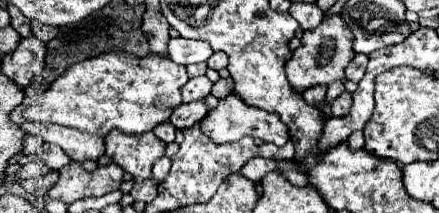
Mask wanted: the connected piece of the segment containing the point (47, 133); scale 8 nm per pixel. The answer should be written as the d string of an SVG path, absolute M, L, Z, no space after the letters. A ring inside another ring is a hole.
M26 121L22 129L26 133L40 137L46 143L62 147L64 153L78 163L82 163L84 159L96 161L100 155L104 155L104 141L98 135L86 135L70 127L58 127L56 123L34 123L34 121Z

